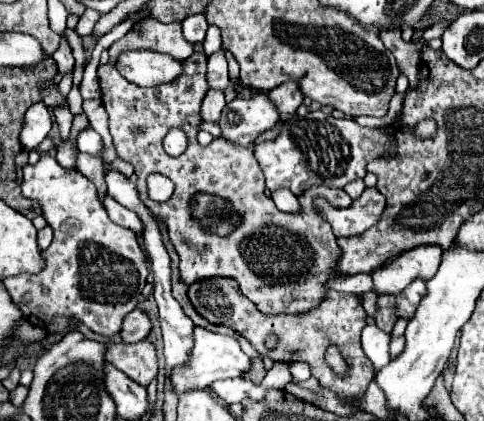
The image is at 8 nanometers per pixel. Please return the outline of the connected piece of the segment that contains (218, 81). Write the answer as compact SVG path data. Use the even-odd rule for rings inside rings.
M216 51L208 57L208 71L206 71L206 81L210 89L224 91L230 85L228 77L228 67L226 67L226 57L222 51Z

